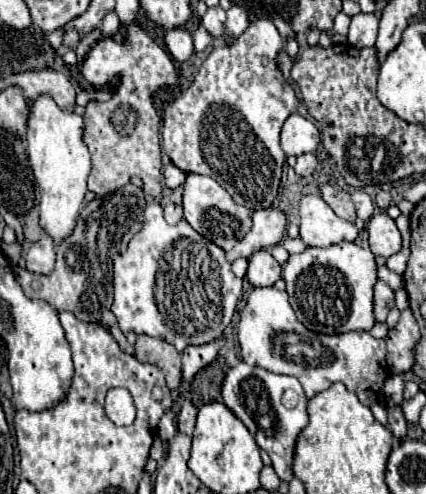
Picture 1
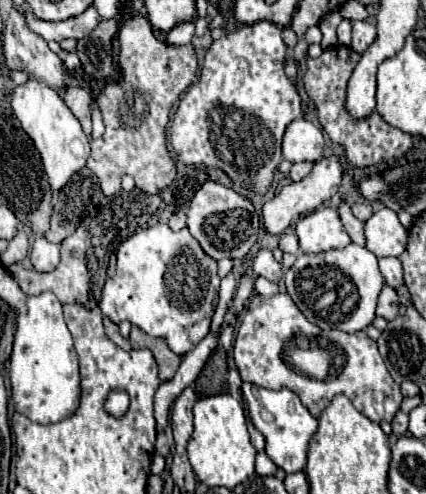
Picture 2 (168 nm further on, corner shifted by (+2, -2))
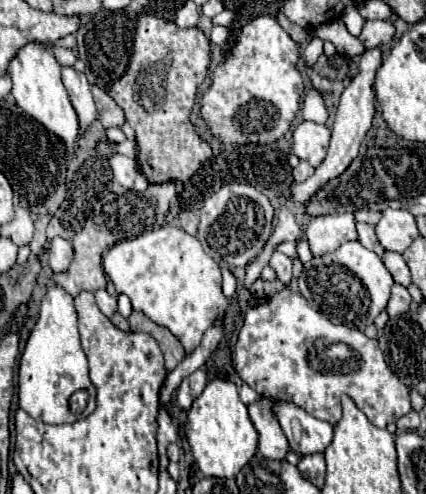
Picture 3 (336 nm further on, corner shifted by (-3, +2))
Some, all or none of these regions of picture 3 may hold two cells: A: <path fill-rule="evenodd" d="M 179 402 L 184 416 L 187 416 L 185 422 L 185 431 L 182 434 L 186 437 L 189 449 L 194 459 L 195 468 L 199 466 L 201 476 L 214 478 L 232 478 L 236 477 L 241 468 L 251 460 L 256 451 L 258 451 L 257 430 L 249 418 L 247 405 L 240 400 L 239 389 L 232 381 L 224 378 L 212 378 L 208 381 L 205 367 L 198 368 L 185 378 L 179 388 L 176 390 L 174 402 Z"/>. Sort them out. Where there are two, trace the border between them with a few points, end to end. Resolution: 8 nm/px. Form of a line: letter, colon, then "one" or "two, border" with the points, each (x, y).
A: two, border (208, 381), (197, 397), (184, 413)

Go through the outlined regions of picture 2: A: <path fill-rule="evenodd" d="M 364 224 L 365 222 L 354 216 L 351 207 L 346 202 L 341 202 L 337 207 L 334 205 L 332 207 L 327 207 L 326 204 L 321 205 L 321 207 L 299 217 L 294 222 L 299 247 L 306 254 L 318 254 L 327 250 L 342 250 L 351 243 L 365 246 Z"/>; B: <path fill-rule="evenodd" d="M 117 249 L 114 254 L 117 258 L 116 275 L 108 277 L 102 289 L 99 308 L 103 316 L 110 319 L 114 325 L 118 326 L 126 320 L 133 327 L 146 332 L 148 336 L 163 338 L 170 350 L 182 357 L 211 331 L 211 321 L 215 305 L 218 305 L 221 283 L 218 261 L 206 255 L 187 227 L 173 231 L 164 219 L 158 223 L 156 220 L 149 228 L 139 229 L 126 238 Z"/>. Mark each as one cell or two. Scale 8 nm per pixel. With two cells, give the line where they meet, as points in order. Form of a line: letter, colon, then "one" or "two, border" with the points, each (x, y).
A: two, border (336, 207), (341, 224), (351, 242)
B: one

